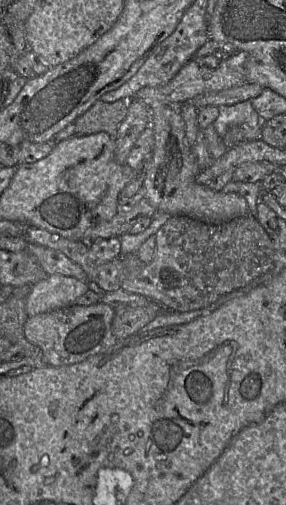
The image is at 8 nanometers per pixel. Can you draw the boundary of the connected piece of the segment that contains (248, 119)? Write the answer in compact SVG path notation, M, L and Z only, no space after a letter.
M249 100L233 105L218 106L218 109L218 117L212 125L221 138L224 138L228 130L235 126L247 125L263 128L263 120Z

